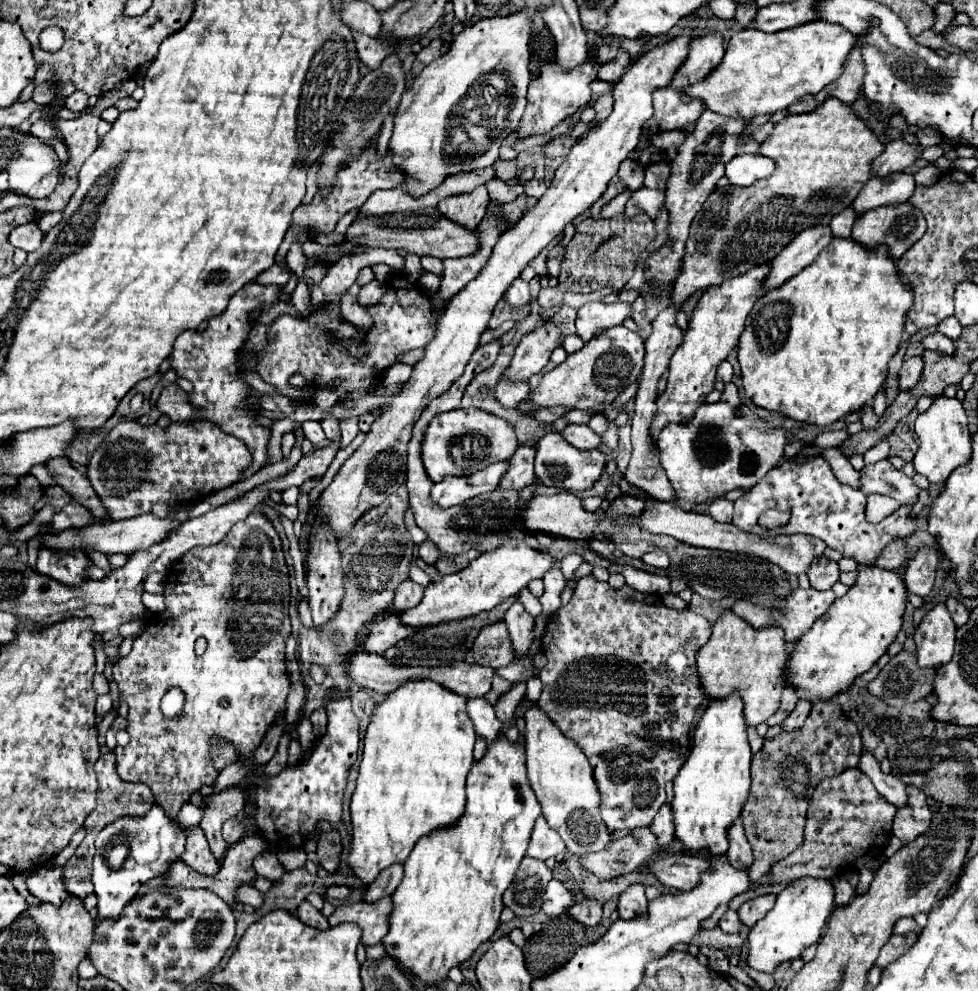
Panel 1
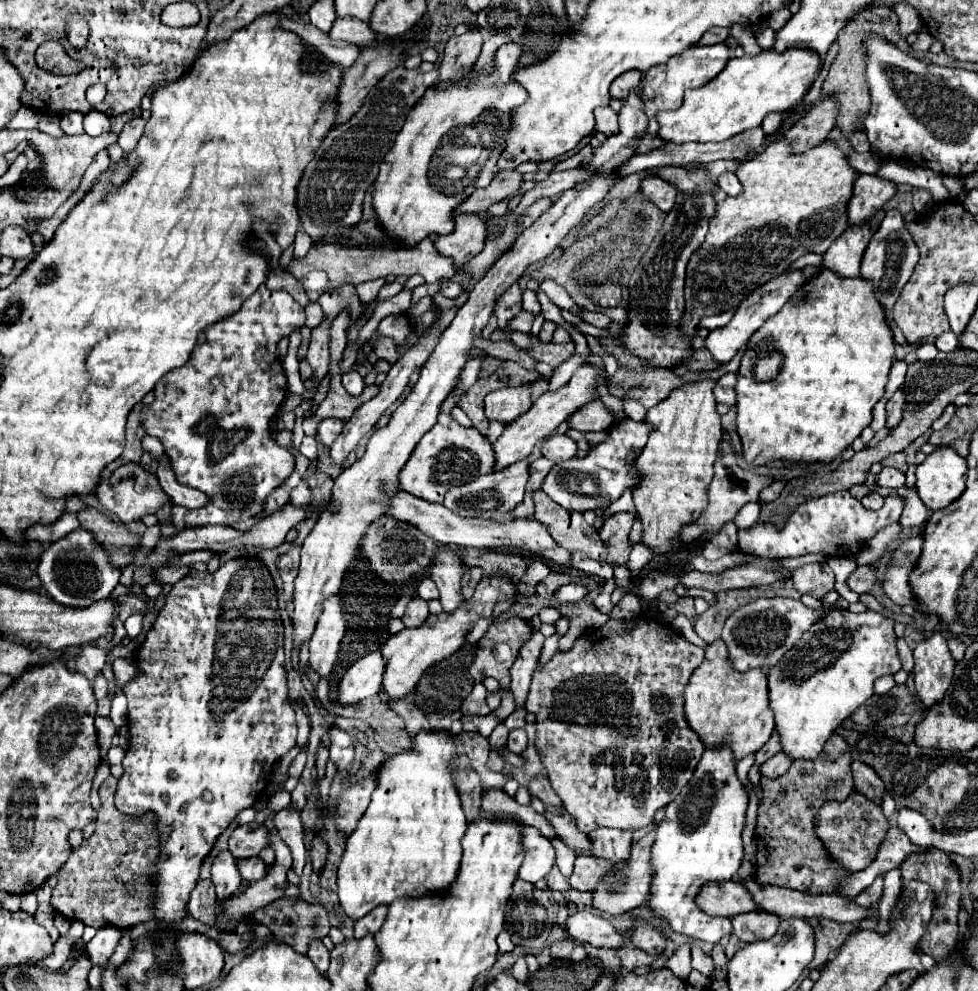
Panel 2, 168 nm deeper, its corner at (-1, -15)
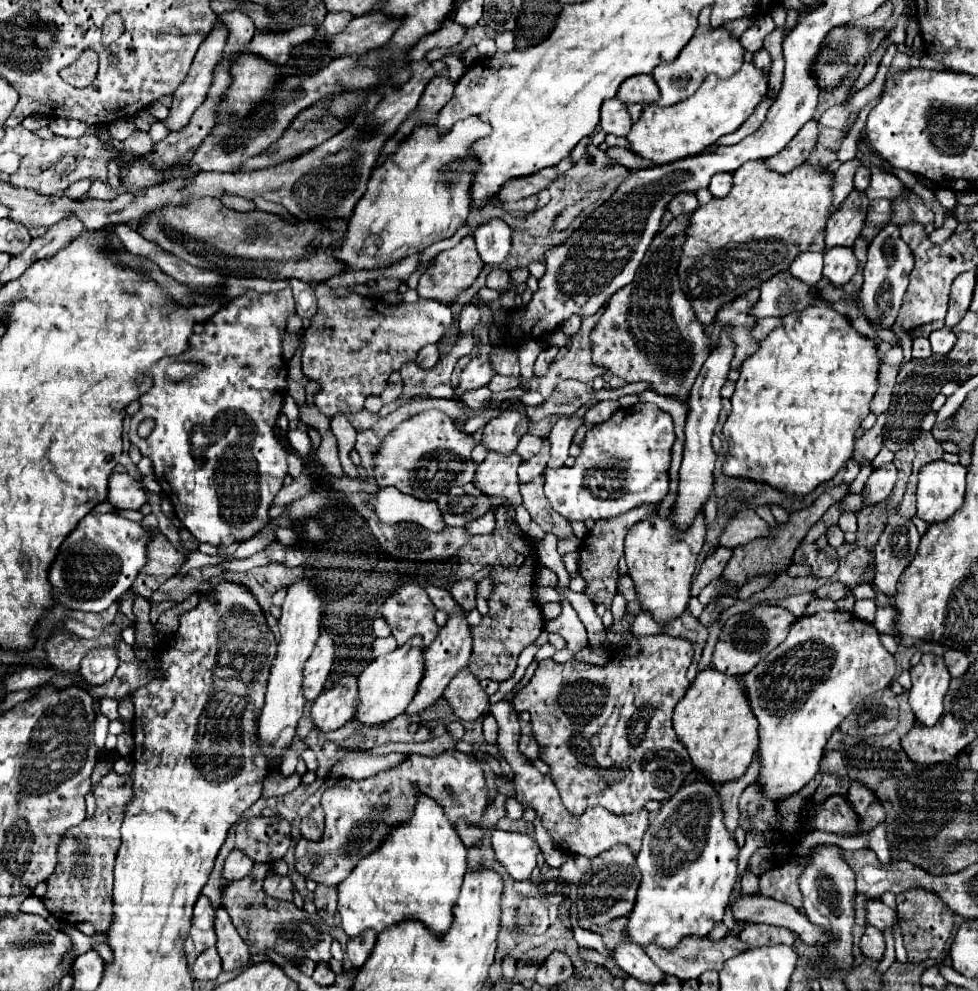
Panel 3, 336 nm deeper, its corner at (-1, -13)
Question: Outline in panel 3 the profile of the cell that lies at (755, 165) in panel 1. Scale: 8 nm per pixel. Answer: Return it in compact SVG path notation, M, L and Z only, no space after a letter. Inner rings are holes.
M715 173L709 183L709 191L713 197L725 197L731 191L733 185L733 173Z

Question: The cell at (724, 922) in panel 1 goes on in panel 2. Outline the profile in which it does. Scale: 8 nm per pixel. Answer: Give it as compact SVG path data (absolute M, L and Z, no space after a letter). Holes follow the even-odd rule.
M717 747L717 749L705 749L691 781L681 789L681 793L665 807L665 821L657 825L657 835L651 851L651 867L653 867L653 881L651 881L651 897L647 901L649 909L655 913L657 919L663 919L671 925L673 931L709 941L719 943L723 935L731 933L731 919L727 917L711 917L705 915L697 903L695 897L699 895L699 889L705 883L723 883L731 881L735 873L741 867L743 861L743 841L741 831L745 827L745 811L747 811L747 793L743 791L741 781L735 773L735 759L729 747Z

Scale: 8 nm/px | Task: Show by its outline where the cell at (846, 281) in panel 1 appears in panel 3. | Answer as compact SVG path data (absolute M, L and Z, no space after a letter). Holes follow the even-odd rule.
M817 295L817 301L807 305L801 313L783 315L781 325L773 329L761 341L759 351L741 365L741 377L731 397L733 409L723 427L729 445L723 473L769 483L795 495L807 495L819 483L833 479L853 455L853 435L869 415L869 403L879 387L879 365L877 343L861 335L847 315L831 309L823 295Z

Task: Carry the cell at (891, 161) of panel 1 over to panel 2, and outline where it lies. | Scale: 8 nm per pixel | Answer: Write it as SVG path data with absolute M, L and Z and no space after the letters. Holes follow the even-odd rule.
M859 175L853 183L853 199L849 199L849 227L865 225L895 193L895 183L875 175Z

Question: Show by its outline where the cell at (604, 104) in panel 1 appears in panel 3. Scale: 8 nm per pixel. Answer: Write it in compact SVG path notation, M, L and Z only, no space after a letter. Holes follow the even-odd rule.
M609 99L605 105L601 105L601 129L605 133L613 135L627 135L631 131L631 119L627 113L627 105L621 103L619 99Z

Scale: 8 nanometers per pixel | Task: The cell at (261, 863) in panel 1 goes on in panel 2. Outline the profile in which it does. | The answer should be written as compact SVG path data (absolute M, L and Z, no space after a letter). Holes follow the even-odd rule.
M261 857L241 859L241 861L237 861L237 869L239 869L241 879L245 879L245 881L259 881L267 873L267 867L265 867Z

